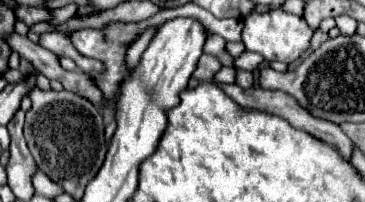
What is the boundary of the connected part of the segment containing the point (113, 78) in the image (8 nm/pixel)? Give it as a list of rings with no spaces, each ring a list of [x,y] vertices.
[[[148,20],[138,22],[138,24],[108,24],[108,26],[104,26],[102,30],[84,28],[84,30],[74,30],[74,32],[70,34],[70,40],[72,40],[72,44],[76,46],[76,50],[78,50],[80,54],[90,56],[90,58],[96,58],[96,60],[102,60],[102,62],[106,64],[106,72],[94,76],[98,88],[104,92],[104,100],[106,100],[104,104],[106,104],[106,106],[110,106],[112,100],[116,100],[116,96],[118,96],[118,86],[120,86],[120,82],[126,78],[126,74],[128,74],[128,70],[126,70],[126,66],[124,66],[124,54],[126,54],[128,44],[130,44],[146,26],[150,26]]]

